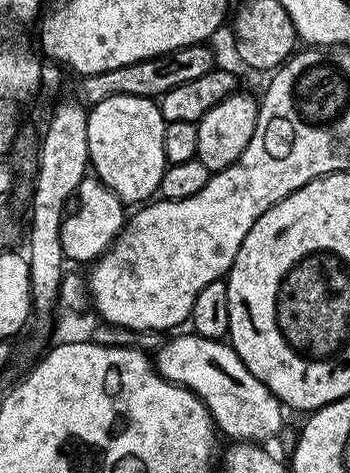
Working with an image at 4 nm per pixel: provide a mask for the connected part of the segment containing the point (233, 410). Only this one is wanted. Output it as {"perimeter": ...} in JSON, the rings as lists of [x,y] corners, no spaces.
{"perimeter":[[[195,332],[179,334],[172,336],[177,338],[169,342],[167,339],[155,351],[155,368],[167,382],[184,386],[197,394],[223,433],[225,430],[232,440],[264,444],[267,438],[274,437],[283,428],[285,407],[272,395],[270,388],[266,388],[266,384],[258,381],[250,368],[242,364],[227,341],[203,338]]]}

